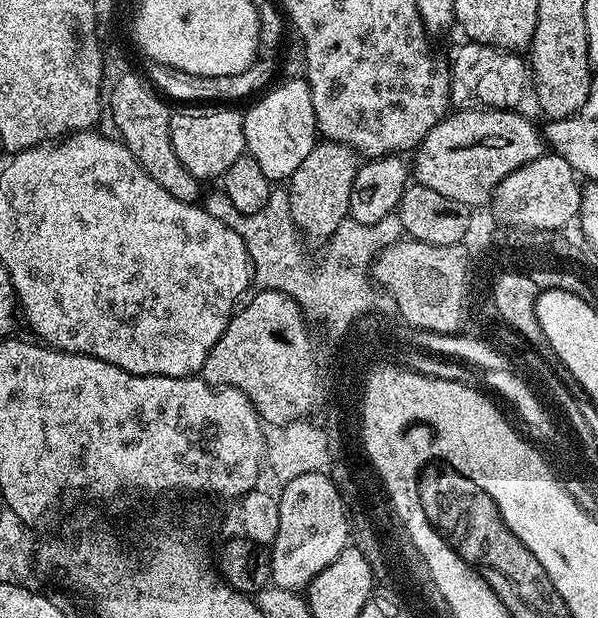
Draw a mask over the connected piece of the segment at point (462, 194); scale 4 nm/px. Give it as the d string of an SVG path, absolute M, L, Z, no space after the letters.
M515 109L452 110L415 148L414 182L468 209L492 202L505 177L545 151L540 128L518 113Z

